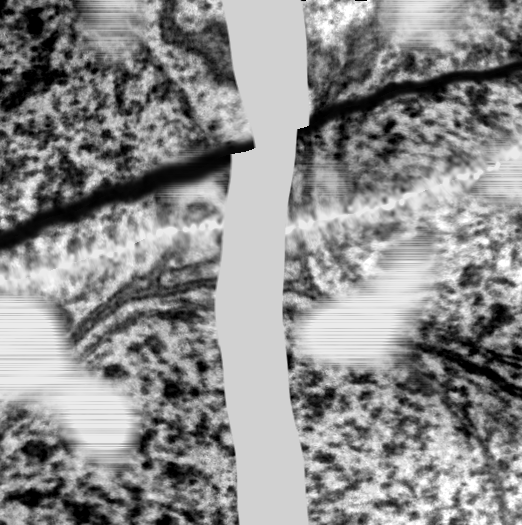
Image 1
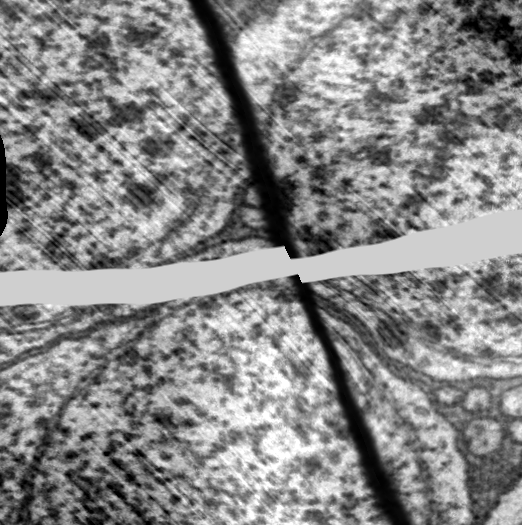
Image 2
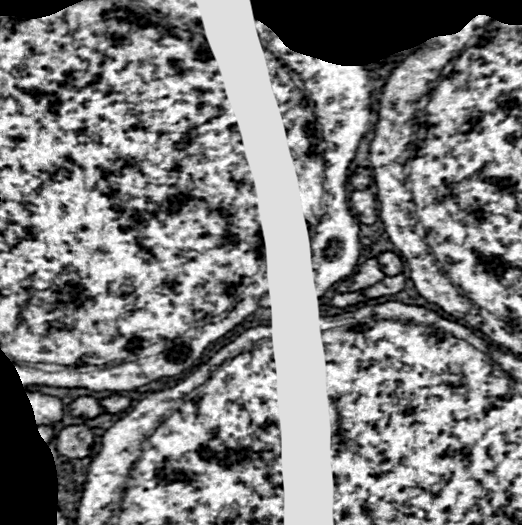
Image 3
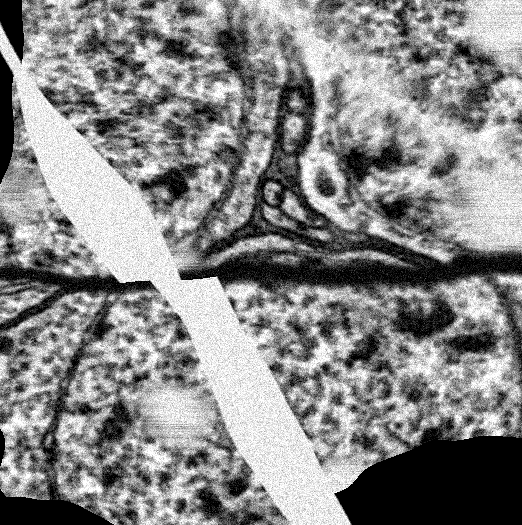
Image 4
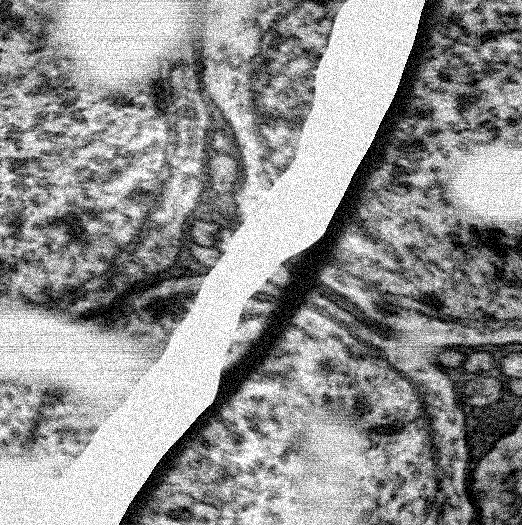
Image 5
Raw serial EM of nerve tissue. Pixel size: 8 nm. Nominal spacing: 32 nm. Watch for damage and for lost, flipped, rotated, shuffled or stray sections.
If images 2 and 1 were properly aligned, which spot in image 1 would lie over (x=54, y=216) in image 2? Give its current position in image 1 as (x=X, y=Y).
(x=504, y=279)

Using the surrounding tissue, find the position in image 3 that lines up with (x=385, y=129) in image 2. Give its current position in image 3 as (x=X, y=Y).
(x=171, y=178)

